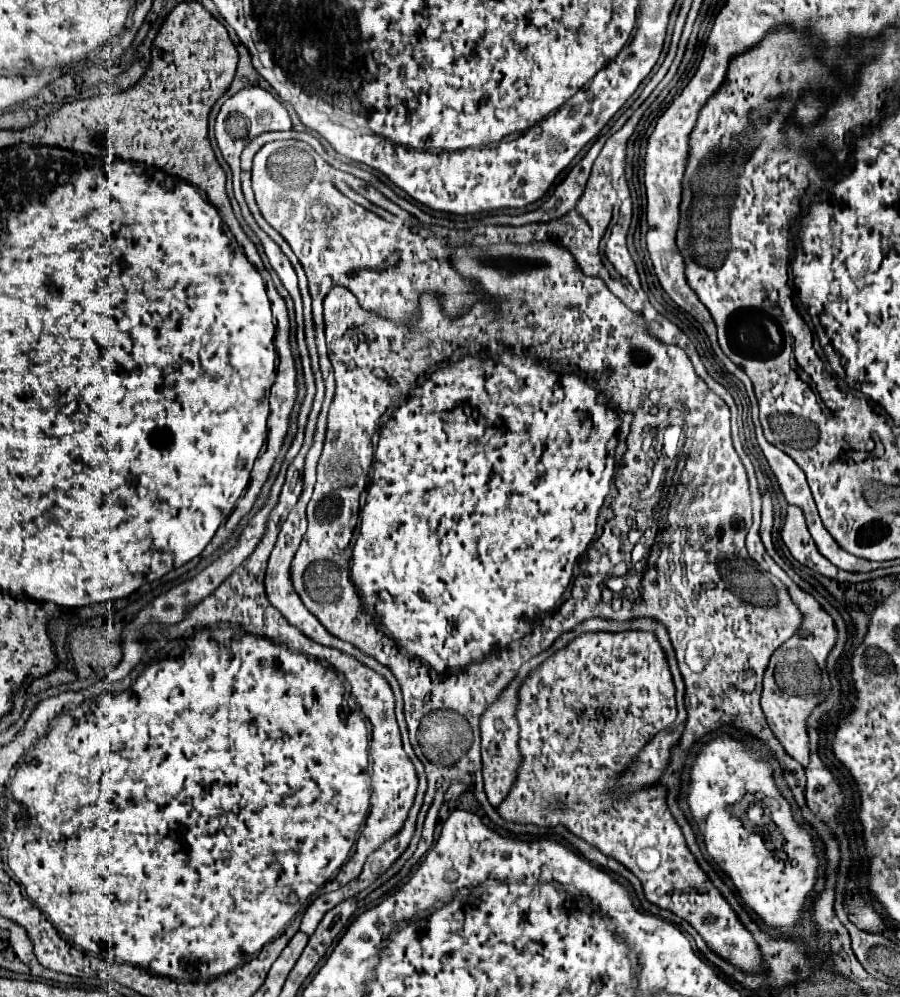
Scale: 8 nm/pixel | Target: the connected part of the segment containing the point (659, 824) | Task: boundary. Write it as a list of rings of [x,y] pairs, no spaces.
[[[641,631],[579,635],[565,649],[551,655],[541,667],[537,667],[519,691],[517,719],[521,725],[519,745],[523,765],[509,799],[505,799],[497,811],[507,821],[535,823],[545,827],[563,823],[577,837],[593,843],[605,855],[615,857],[629,871],[633,871],[643,883],[645,897],[691,923],[717,955],[733,965],[739,965],[743,971],[761,971],[763,961],[757,943],[753,941],[751,933],[743,929],[741,921],[737,921],[735,911],[711,885],[709,877],[701,871],[695,857],[687,849],[683,833],[667,809],[665,789],[659,785],[649,785],[635,795],[625,797],[625,801],[613,801],[609,797],[613,777],[617,777],[617,773],[621,773],[621,769],[633,761],[637,749],[641,749],[649,737],[669,727],[673,717],[677,717],[673,679],[665,655],[661,653],[661,647],[653,635]]]

